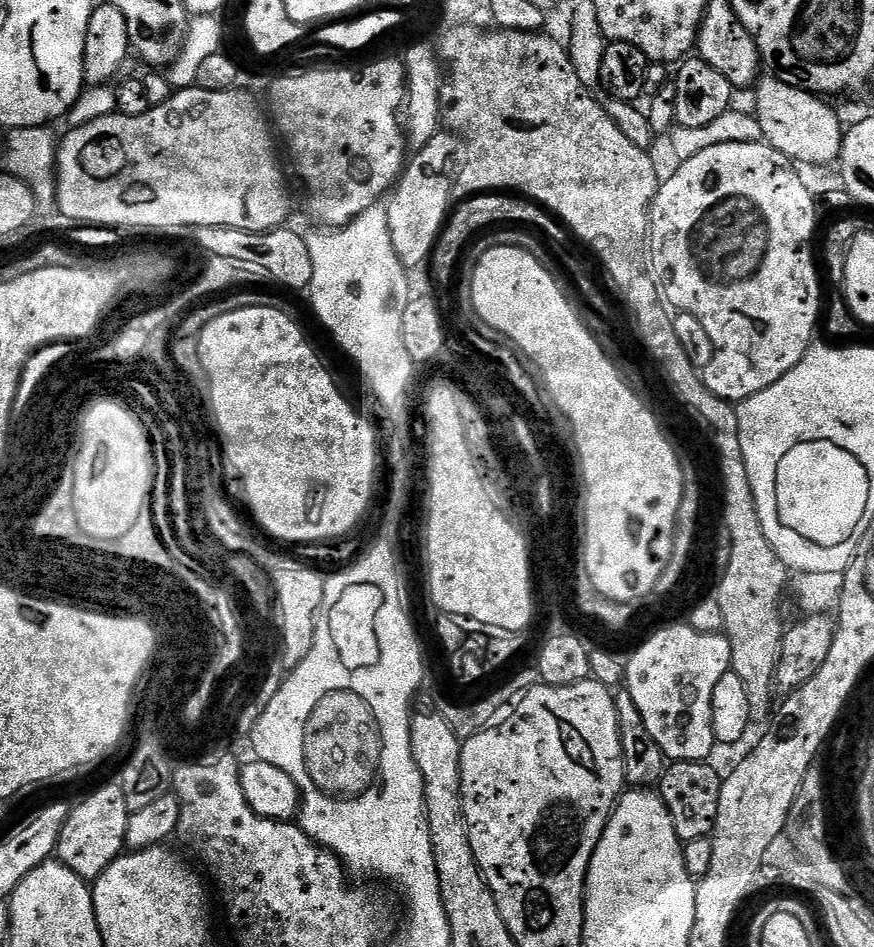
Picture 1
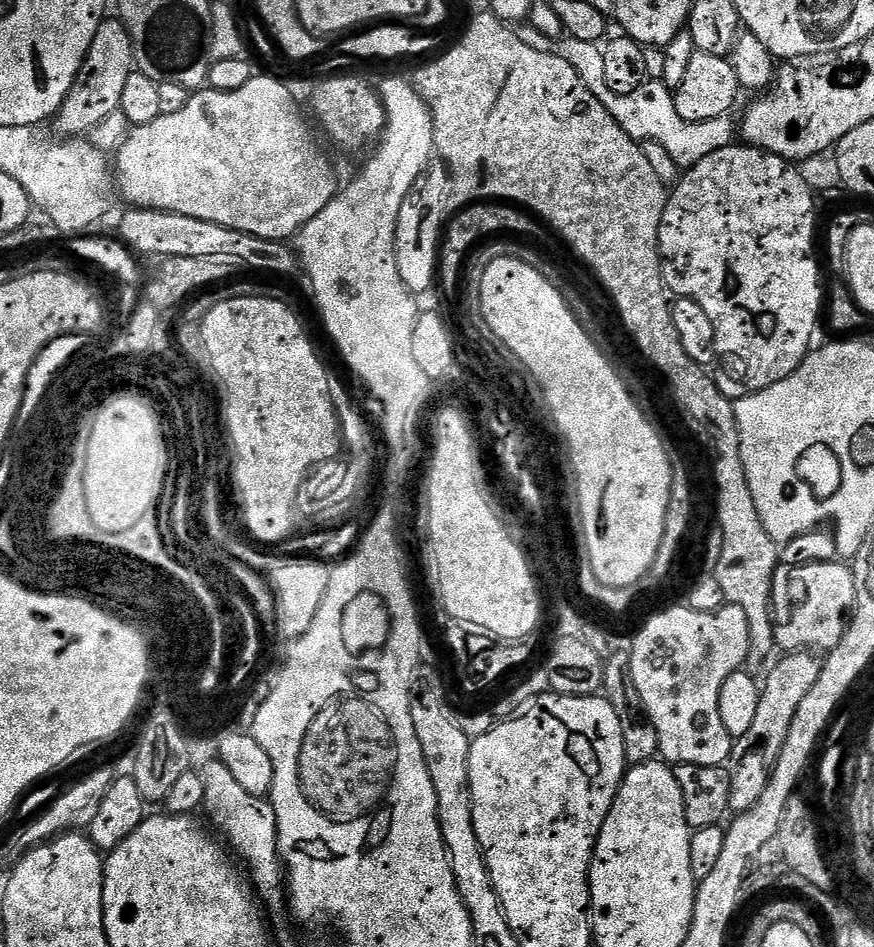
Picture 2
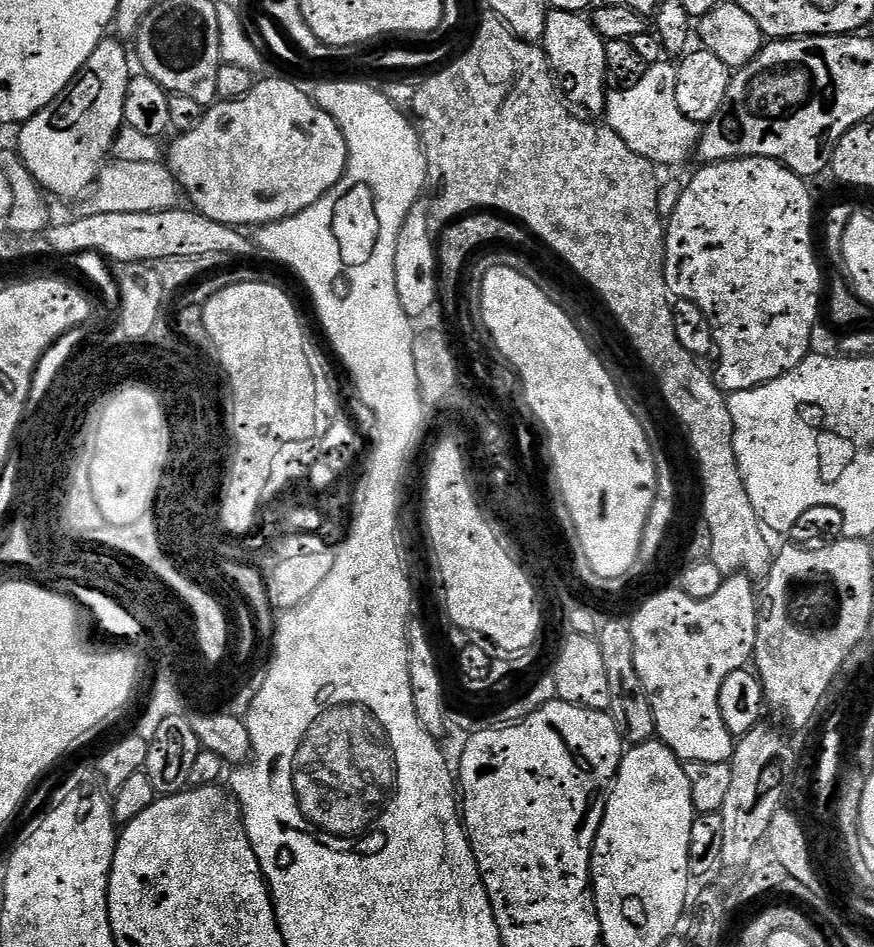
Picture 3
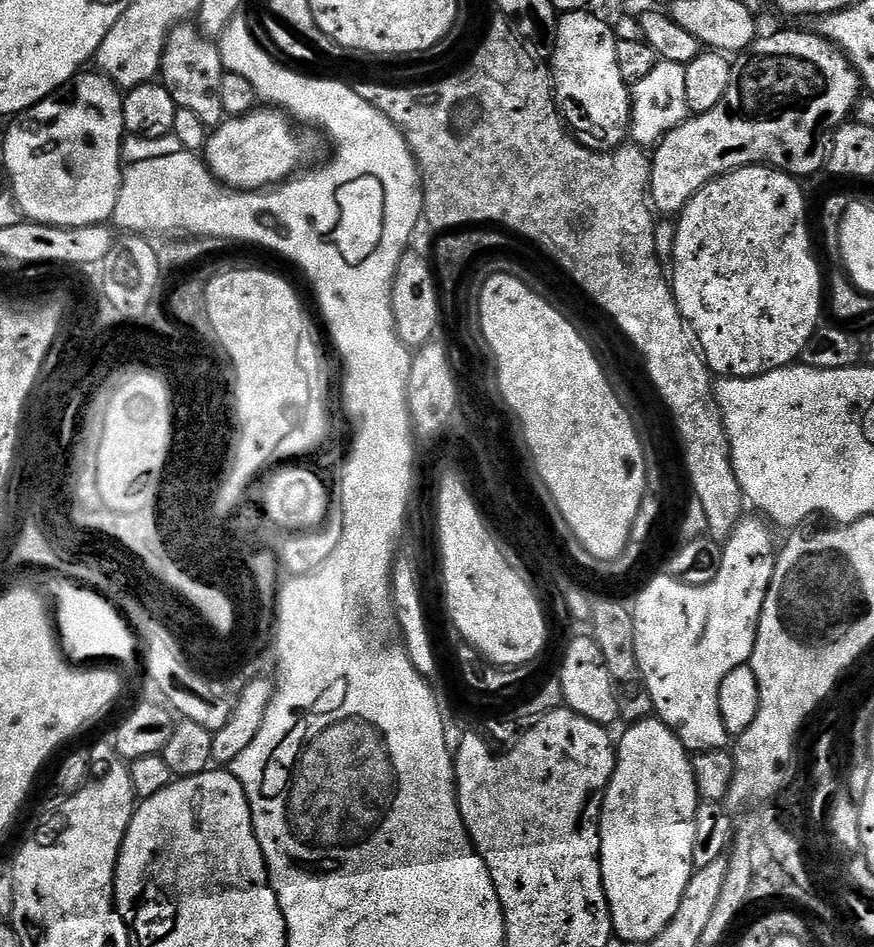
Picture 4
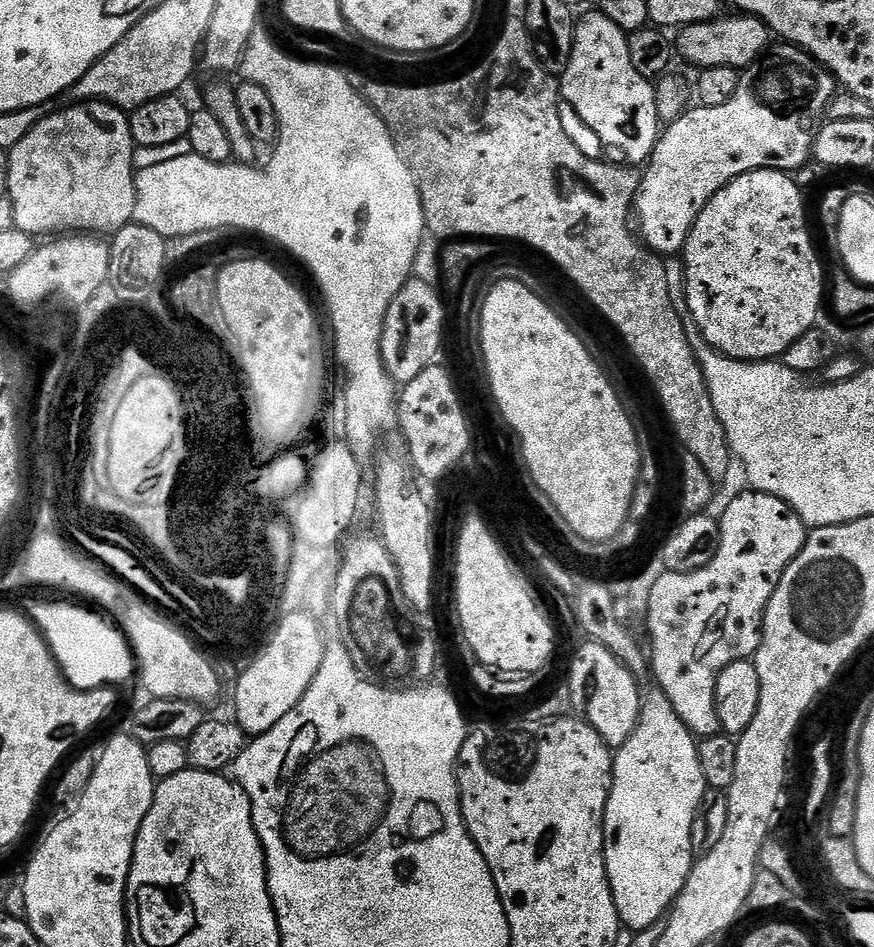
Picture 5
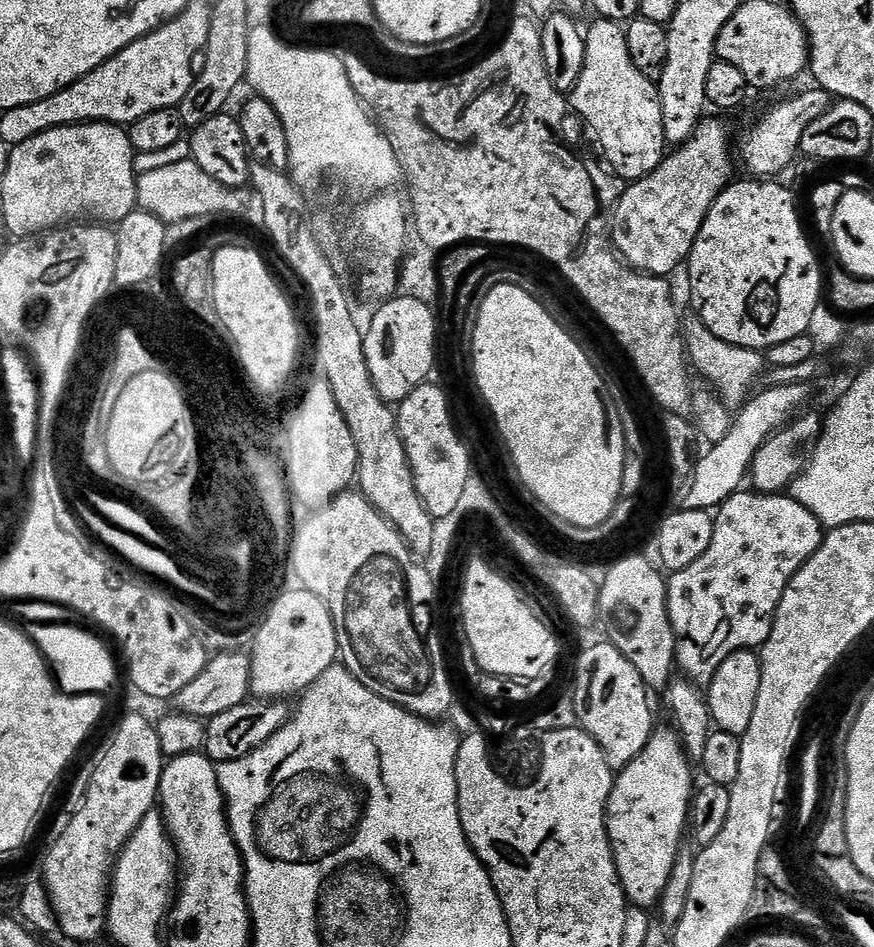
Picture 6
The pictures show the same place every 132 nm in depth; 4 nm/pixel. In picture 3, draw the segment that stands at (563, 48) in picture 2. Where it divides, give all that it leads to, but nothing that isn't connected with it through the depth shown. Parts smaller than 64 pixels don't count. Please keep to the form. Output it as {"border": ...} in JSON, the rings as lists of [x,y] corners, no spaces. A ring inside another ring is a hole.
{"border":[[[667,62],[650,64],[646,74],[642,74],[642,82],[638,82],[638,86],[630,86],[621,92],[609,91],[602,116],[603,119],[608,119],[605,120],[607,127],[612,128],[614,134],[618,134],[618,138],[622,138],[622,142],[626,142],[630,150],[634,150],[634,154],[642,154],[642,158],[657,166],[665,164],[668,168],[676,168],[679,164],[686,163],[694,156],[700,142],[701,125],[690,122],[690,118],[686,118],[686,114],[678,110],[678,98],[674,91],[674,68]]]}

